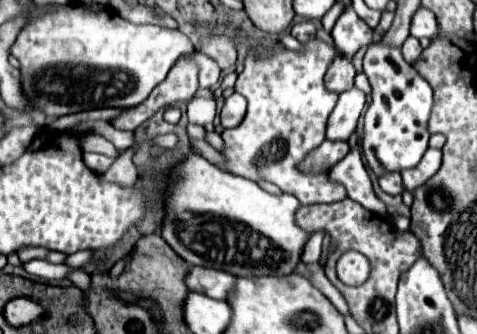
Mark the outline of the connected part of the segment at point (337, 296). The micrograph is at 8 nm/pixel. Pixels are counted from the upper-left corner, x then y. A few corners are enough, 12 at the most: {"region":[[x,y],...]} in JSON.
{"region":[[303,264],[295,272],[307,276],[343,316],[349,316],[343,294],[327,280],[319,264]]}

